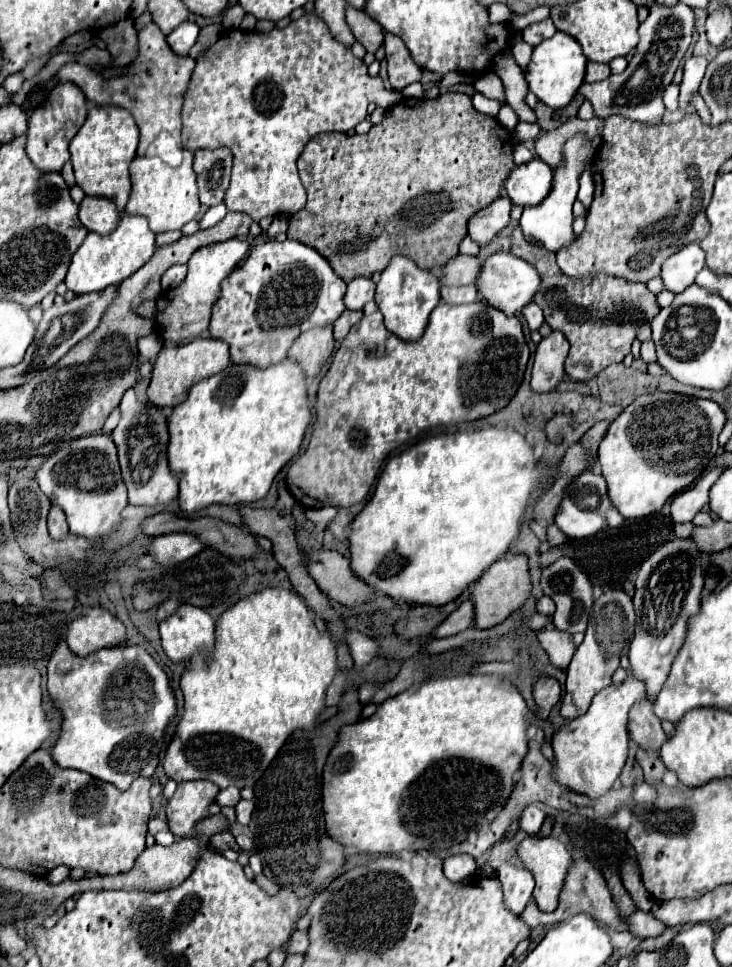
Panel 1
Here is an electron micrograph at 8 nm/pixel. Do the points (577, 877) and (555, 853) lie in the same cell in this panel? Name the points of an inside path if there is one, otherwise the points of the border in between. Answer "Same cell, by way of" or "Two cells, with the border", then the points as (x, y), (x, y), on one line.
Two cells, with the border (533, 899), (536, 901), (538, 908), (544, 912), (552, 913), (556, 910), (561, 902), (562, 888), (564, 888), (568, 872), (573, 864), (572, 850)

